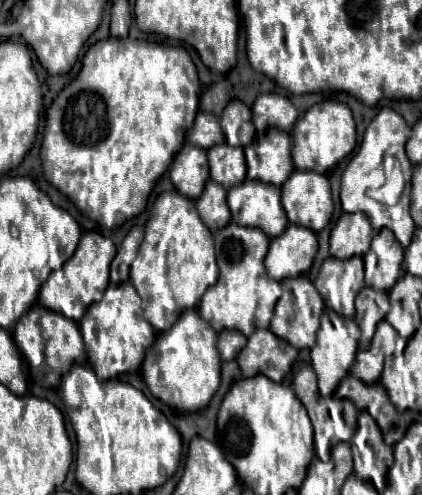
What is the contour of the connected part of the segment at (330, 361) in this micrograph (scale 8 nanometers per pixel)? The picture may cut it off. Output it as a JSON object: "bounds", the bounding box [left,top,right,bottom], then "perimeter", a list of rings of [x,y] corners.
{"bounds":[310,310,360,398],"perimeter":[[[324,310],[322,312],[316,344],[310,350],[310,358],[312,358],[312,368],[314,368],[314,372],[318,376],[320,394],[324,398],[332,396],[334,390],[338,388],[340,380],[348,374],[348,370],[350,370],[350,366],[354,362],[354,356],[356,356],[358,338],[360,338],[360,330],[358,330],[358,326],[356,326],[356,322],[352,318],[342,318],[340,314],[334,314],[334,310]]]}

